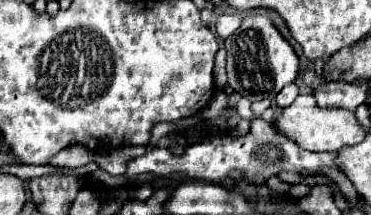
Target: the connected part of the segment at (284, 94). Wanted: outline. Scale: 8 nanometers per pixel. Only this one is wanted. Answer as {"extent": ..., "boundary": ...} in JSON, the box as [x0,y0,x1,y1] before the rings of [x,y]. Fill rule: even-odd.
{"extent":[275,83,299,109],"boundary":[[[289,83],[289,85],[285,85],[285,87],[279,91],[279,95],[275,97],[275,103],[277,103],[277,107],[281,107],[281,109],[283,109],[283,107],[289,107],[297,95],[299,95],[299,93],[297,93],[297,85],[295,85],[295,83]]]}

